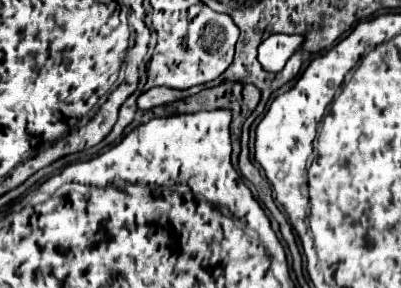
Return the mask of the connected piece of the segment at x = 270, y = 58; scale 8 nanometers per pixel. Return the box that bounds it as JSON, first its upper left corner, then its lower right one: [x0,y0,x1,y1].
[257,35,302,73]

